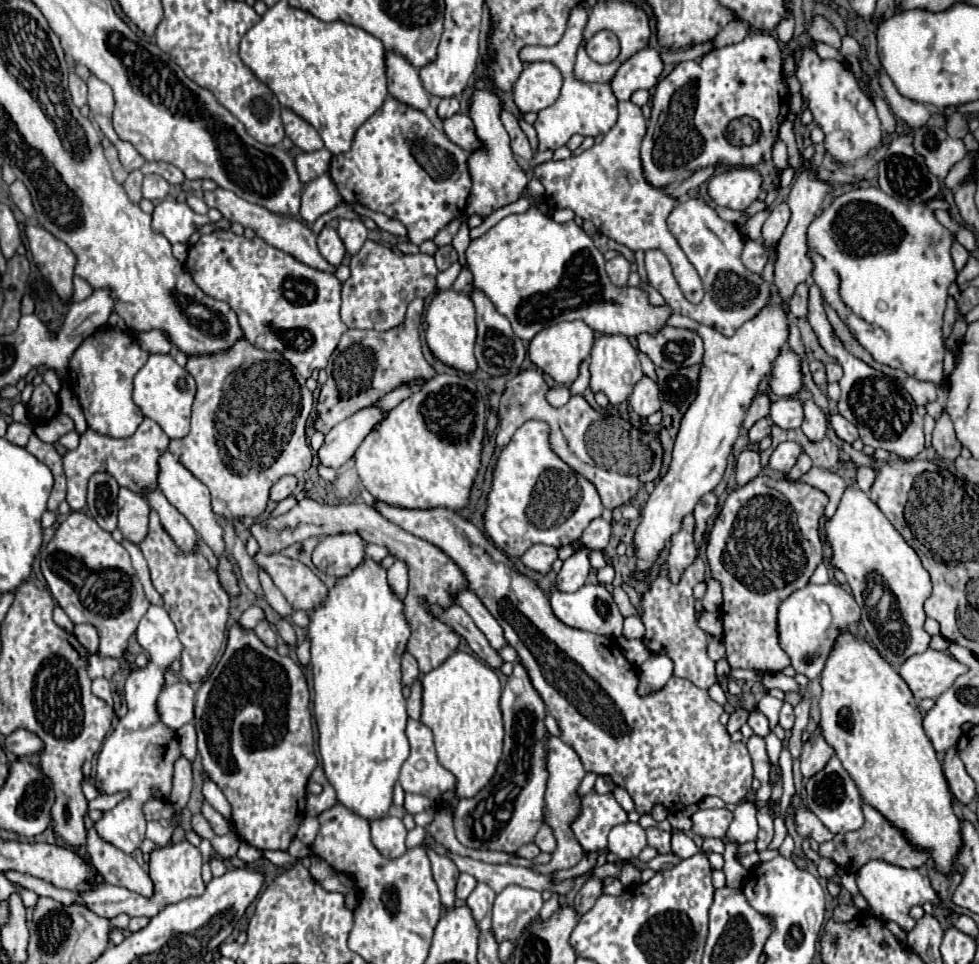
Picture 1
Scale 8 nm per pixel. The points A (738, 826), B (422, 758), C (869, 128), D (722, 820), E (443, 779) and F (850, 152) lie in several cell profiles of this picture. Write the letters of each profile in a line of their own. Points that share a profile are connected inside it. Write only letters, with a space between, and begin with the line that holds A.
A
B E
C F
D

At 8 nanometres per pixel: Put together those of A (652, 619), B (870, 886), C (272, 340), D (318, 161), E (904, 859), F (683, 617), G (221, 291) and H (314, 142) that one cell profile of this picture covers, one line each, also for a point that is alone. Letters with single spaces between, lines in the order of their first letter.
A F
B
C G
D
E
H

